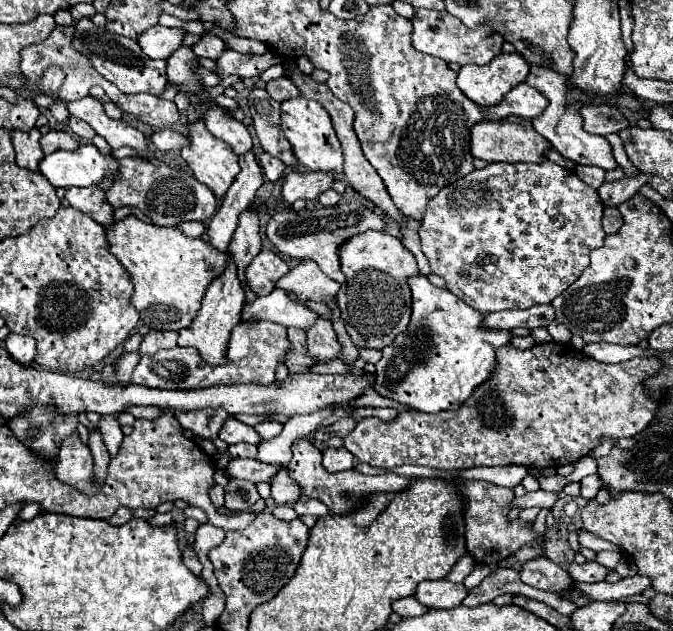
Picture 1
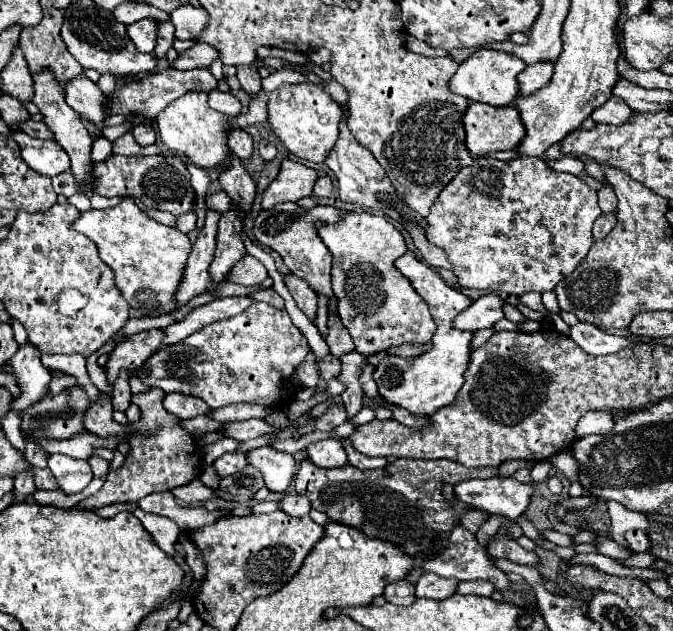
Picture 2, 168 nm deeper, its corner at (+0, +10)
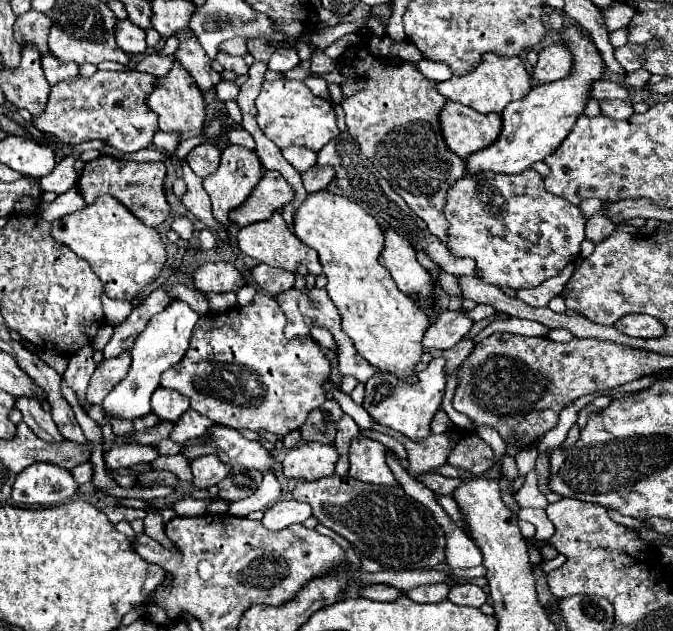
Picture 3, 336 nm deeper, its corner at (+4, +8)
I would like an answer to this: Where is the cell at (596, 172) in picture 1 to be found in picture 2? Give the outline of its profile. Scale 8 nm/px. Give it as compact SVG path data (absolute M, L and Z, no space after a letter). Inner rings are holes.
M562 156L556 160L546 160L546 166L554 172L566 172L566 174L576 174L576 172L580 172L580 168L584 168L584 164L580 164L580 160L568 160L568 156Z

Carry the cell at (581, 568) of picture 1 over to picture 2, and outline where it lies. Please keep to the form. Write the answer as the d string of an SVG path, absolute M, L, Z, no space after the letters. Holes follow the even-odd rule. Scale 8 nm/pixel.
M642 552L642 554L632 554L626 562L626 566L634 566L634 568L650 568L654 564L654 556L650 556L650 552Z

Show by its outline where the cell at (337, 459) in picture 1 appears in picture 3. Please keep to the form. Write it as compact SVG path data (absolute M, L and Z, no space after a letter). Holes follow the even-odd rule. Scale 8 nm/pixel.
M302 442L288 452L282 462L282 472L288 478L318 480L332 476L336 466L336 446L322 442Z

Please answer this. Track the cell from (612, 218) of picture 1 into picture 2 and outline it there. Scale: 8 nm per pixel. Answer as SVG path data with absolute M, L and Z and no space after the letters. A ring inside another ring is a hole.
M606 214L606 216L600 216L596 222L594 222L594 228L592 228L592 234L596 240L604 238L616 224L616 216L614 214Z

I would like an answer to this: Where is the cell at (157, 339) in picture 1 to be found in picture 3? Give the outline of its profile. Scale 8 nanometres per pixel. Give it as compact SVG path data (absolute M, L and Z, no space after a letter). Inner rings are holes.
M126 350L124 354L118 354L116 358L110 360L102 360L90 380L88 392L86 392L86 400L90 404L100 404L106 394L124 378L124 374L128 374L128 366L130 366L130 352Z

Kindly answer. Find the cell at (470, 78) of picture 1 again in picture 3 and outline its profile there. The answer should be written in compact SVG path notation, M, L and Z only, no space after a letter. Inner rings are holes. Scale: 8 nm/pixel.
M488 52L482 56L482 62L474 70L470 70L468 74L452 76L450 80L438 82L436 88L448 100L470 106L482 114L490 114L490 112L500 114L510 102L524 98L524 94L530 92L532 84L530 84L528 70L518 56L498 56L498 54Z

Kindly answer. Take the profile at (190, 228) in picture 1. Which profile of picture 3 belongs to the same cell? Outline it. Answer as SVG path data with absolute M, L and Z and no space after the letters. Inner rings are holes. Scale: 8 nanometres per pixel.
M176 218L170 226L182 240L190 240L192 234L194 234L194 228L192 228L192 222L188 218Z

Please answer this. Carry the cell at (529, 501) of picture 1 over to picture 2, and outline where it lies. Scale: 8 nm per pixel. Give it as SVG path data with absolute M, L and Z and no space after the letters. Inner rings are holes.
M470 478L458 482L454 486L454 494L470 508L480 508L514 520L516 516L524 514L532 496L532 488L514 478Z

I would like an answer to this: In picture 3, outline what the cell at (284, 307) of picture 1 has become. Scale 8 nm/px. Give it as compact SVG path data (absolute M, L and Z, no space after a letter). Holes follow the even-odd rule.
M172 302L164 312L152 316L152 320L148 322L148 328L136 338L130 350L132 366L130 366L128 376L120 380L118 386L102 402L108 418L116 416L116 418L134 420L138 416L146 416L152 412L150 396L160 384L160 374L182 360L182 356L188 350L188 344L190 344L190 338L198 320L200 320L200 314L192 310L186 302Z

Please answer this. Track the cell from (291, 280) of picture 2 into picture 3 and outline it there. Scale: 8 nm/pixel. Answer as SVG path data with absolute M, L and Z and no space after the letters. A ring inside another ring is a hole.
M258 264L252 268L252 276L258 286L268 290L270 294L282 294L284 290L294 288L294 274L282 268L272 268L266 264Z

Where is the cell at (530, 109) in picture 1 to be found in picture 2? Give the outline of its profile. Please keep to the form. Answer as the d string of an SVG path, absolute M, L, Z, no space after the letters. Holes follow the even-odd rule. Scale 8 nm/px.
M546 60L546 62L536 62L532 66L526 66L520 76L518 76L518 82L520 82L520 94L522 96L528 96L540 88L544 88L548 84L548 80L552 78L554 74L554 64L552 60Z

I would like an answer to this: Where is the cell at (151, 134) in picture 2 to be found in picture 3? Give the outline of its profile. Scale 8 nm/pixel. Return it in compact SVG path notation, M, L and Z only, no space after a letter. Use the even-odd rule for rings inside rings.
M98 70L90 78L84 78L84 76L70 78L68 82L60 82L60 84L52 86L46 112L38 118L32 118L32 122L40 132L54 134L58 140L62 140L66 144L82 144L88 140L106 140L110 146L114 146L120 152L138 152L152 144L152 136L158 130L156 114L146 104L146 98L154 90L156 82L158 82L156 76L140 74L136 70L124 70L124 72L100 72Z

